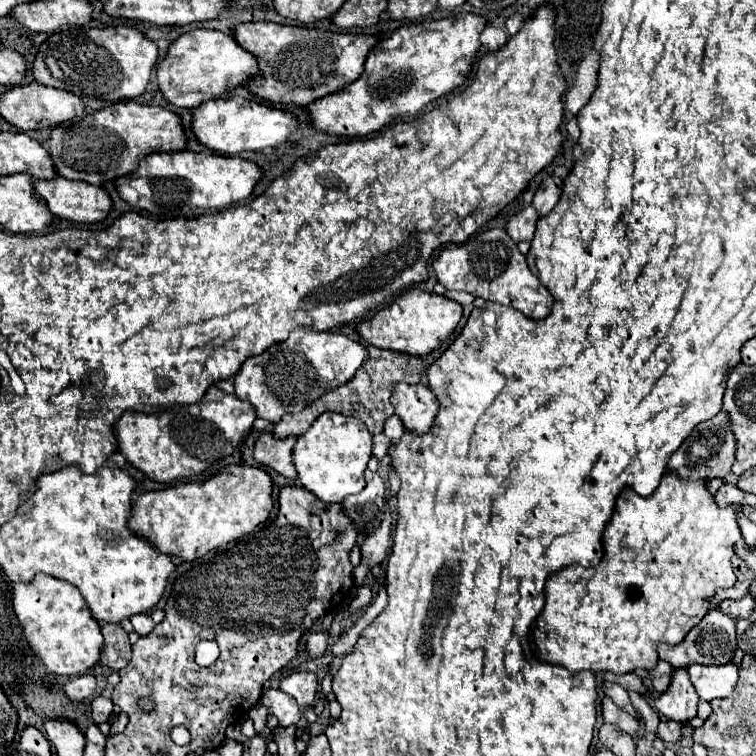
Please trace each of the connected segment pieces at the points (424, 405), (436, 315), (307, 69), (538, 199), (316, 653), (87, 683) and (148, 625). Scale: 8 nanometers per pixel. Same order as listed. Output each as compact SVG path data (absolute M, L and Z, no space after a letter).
M400 383L396 385L390 403L394 407L394 413L402 419L406 431L424 435L428 429L432 429L434 417L438 413L438 401L428 385Z
M410 289L410 291L403 292L400 297L396 297L392 303L388 303L388 307L382 309L376 317L362 321L356 327L356 333L366 345L422 357L438 349L442 341L446 341L452 335L452 331L460 323L460 317L462 317L460 303L450 301L436 293Z
M270 21L238 25L234 29L234 39L260 63L262 75L254 77L248 87L272 103L296 105L310 105L312 101L336 93L344 85L356 81L356 77L364 71L364 57L368 55L368 49L380 41L378 35L318 31L316 27L278 25Z
M548 177L540 183L540 187L538 187L538 191L534 193L534 199L532 199L532 205L538 213L538 217L544 217L558 203L560 191L562 191L562 179Z
M312 633L308 637L308 643L306 643L306 653L310 659L320 659L324 653L326 653L326 647L328 647L328 637L324 633Z
M82 675L82 677L76 677L72 681L68 681L64 685L64 691L66 695L72 699L72 701L80 701L80 699L86 699L90 695L96 693L96 679L94 675Z
M140 613L140 615L136 615L136 617L130 617L130 621L132 621L132 625L134 625L134 631L138 633L138 635L148 635L152 629L154 629L154 621L152 621L152 617L150 615L144 615L144 613Z

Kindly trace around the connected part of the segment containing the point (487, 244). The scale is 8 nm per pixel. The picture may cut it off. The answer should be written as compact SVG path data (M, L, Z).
M504 229L476 233L462 245L446 247L432 263L432 267L438 275L438 281L446 289L466 291L474 297L482 297L484 301L496 301L500 305L514 307L530 319L544 319L554 303L554 297L540 283L540 279L532 275L526 265L526 257L518 251L516 243L508 237Z

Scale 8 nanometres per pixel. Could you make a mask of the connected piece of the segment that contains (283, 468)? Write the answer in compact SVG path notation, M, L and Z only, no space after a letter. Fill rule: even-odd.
M262 433L254 447L254 457L284 475L286 479L296 479L296 467L292 463L292 447L296 437L276 439L270 433Z

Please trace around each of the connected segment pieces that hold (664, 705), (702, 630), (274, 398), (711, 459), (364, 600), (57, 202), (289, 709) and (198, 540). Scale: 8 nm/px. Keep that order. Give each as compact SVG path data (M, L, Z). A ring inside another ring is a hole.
M688 667L674 669L670 689L666 689L654 699L654 707L658 713L680 723L686 723L696 715L696 703L698 693L688 677Z
M718 609L708 611L706 617L678 645L658 645L658 657L668 661L672 667L682 667L692 663L704 663L704 665L728 663L734 657L734 651L736 651L736 621L720 613Z
M294 329L282 343L272 345L262 355L248 357L234 375L236 397L250 401L256 415L278 423L286 413L298 413L328 389L348 383L354 373L368 361L366 347L342 333L316 333L310 329Z
M720 411L716 417L700 423L680 445L680 449L670 457L668 469L674 469L682 479L714 479L714 477L726 477L730 473L730 467L734 463L736 455L736 437L732 435L732 429L728 425L728 413Z
M358 587L358 595L350 601L350 613L354 613L354 609L364 609L368 607L372 601L372 593L368 587Z
M66 177L36 181L36 193L56 217L76 223L98 223L112 211L110 195L86 181L68 181Z
M266 689L262 693L262 699L260 699L262 705L268 705L270 709L270 715L278 717L280 719L280 725L282 727L288 727L288 725L294 725L298 723L298 719L302 717L302 709L296 705L296 701L292 701L284 691L280 689Z
M228 465L222 473L204 483L180 483L164 491L138 495L132 505L128 527L142 539L152 541L166 555L194 561L204 553L224 547L254 531L270 519L274 509L272 479L260 467Z

